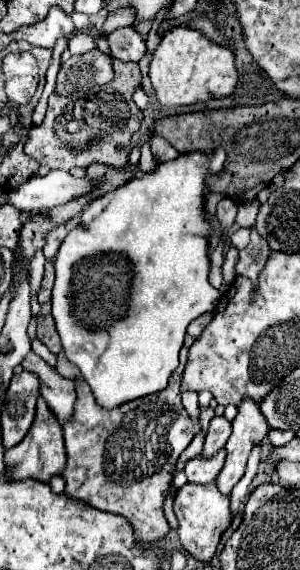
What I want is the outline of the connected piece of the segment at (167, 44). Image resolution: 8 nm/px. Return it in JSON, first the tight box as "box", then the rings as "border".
{"box":[150,27,238,107],"border":[[[176,27],[162,37],[158,49],[154,51],[154,59],[150,63],[150,81],[156,99],[164,107],[178,107],[230,97],[238,83],[238,73],[230,49],[212,43],[194,29]]]}

